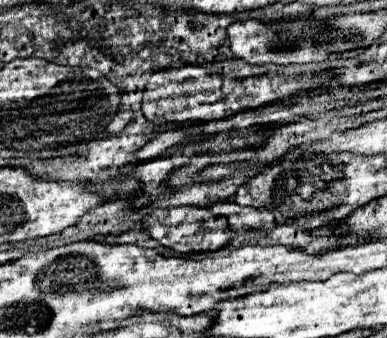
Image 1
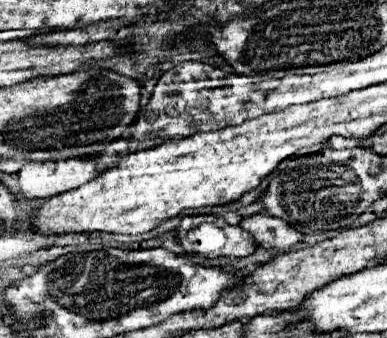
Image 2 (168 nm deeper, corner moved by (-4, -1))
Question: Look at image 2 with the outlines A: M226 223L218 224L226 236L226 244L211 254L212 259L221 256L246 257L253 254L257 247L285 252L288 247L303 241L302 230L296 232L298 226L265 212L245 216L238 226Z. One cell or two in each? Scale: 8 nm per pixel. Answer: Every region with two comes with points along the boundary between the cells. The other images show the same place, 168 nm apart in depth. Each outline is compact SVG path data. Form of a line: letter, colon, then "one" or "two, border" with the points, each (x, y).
A: two, border (238, 225), (253, 238), (257, 246)

